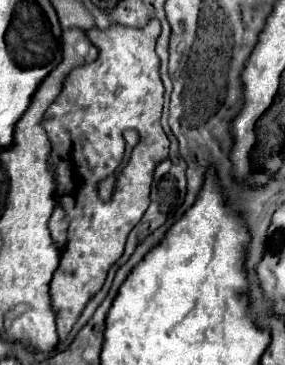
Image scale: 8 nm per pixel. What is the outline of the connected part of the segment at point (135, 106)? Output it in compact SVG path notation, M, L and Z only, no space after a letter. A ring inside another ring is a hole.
M157 21L141 29L109 25L107 29L85 31L87 39L99 49L99 57L89 65L75 67L65 77L63 91L43 115L41 125L51 141L49 167L55 177L55 203L63 211L49 219L51 237L61 253L61 263L51 279L51 305L59 341L65 341L85 303L101 289L109 267L123 255L129 231L149 207L155 167L169 157L169 139L159 123L165 91L155 53L159 33L161 25ZM125 129L135 129L141 139L133 147L129 167L117 175L111 199L101 201L95 185L119 167L125 149L121 133Z

